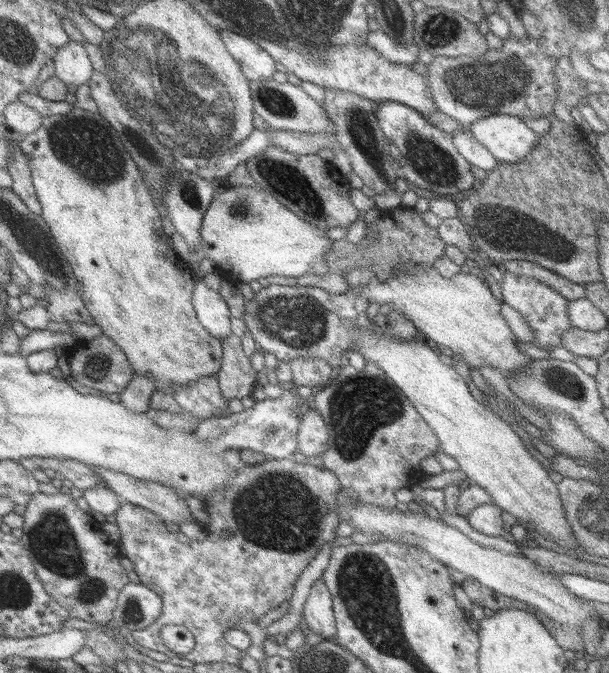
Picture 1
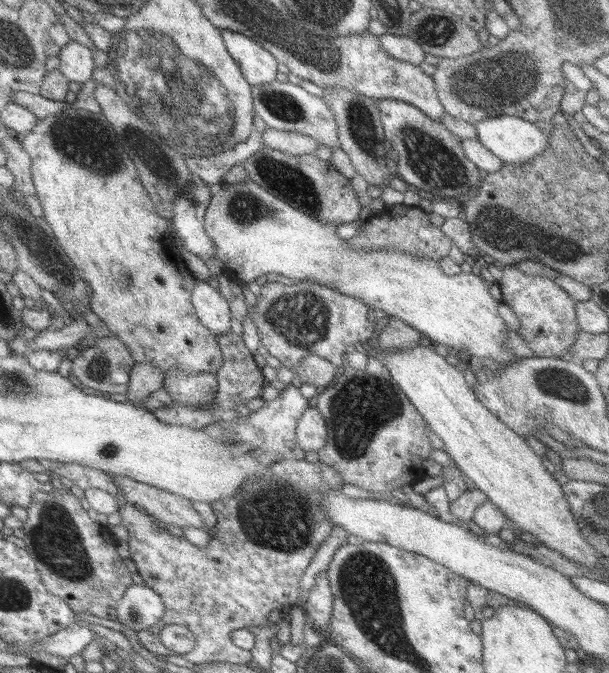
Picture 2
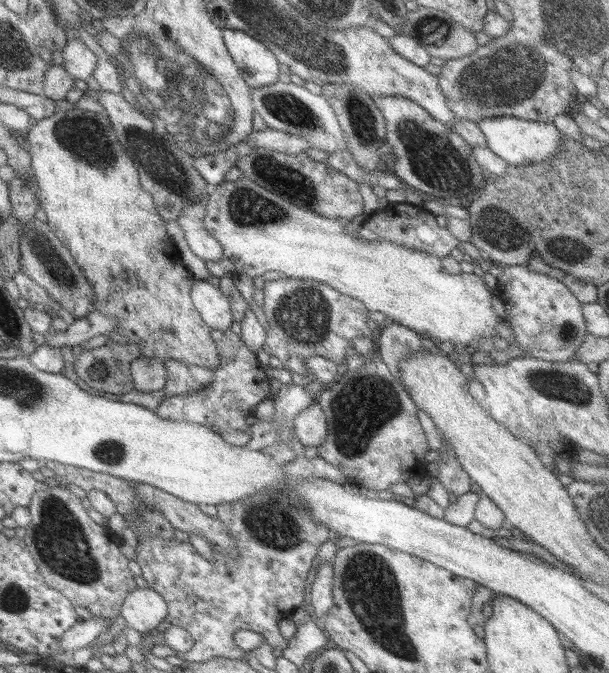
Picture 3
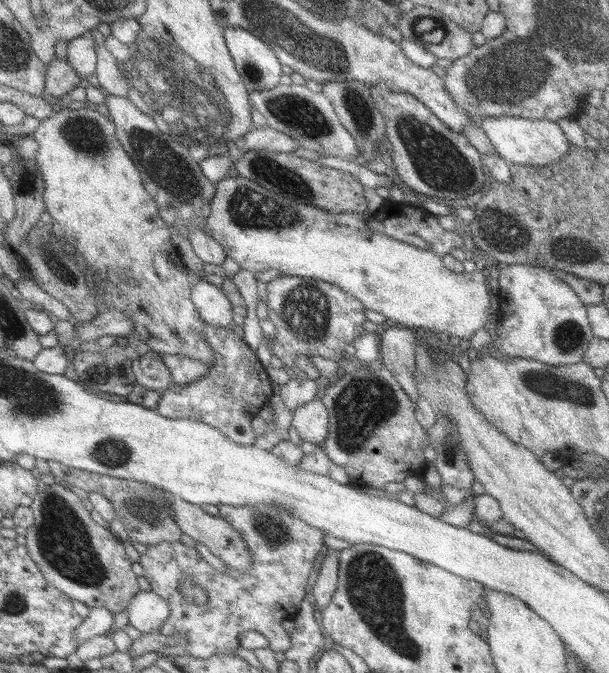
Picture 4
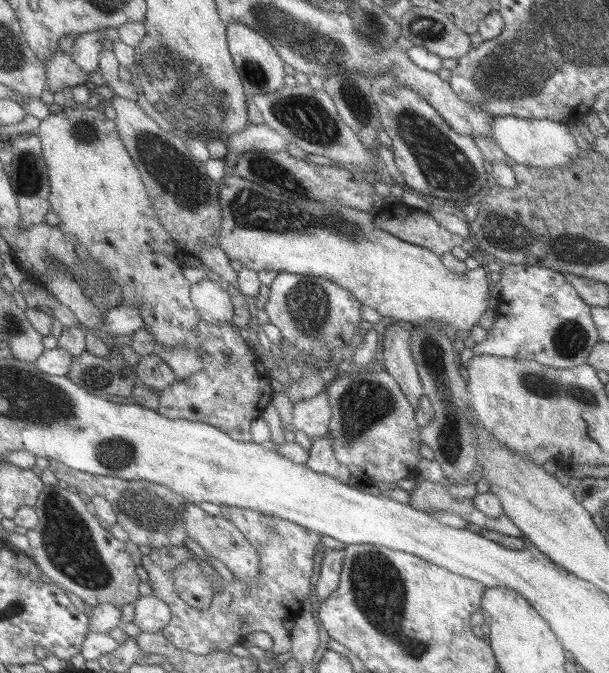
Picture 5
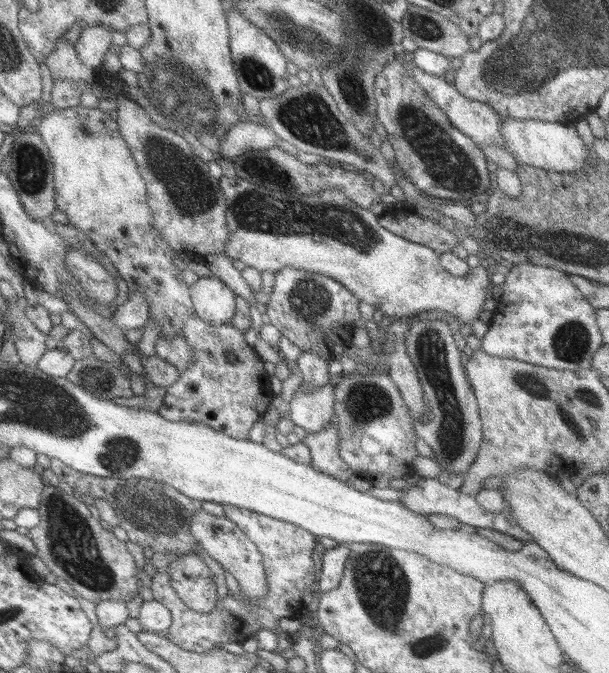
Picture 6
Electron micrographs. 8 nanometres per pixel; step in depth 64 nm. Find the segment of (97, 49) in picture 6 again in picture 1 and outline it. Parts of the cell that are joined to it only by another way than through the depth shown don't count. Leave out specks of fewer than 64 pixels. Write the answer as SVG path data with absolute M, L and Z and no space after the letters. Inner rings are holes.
M78 40L68 41L52 56L53 76L67 85L83 85L89 81L92 67L86 51Z

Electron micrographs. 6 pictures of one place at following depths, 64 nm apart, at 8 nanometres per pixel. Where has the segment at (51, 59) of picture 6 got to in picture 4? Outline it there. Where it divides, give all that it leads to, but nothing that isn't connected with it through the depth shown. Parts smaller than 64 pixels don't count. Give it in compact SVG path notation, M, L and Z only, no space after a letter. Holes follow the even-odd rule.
M55 57L45 68L42 94L49 94L56 99L67 96L67 92L78 86L81 79L71 70L65 59Z

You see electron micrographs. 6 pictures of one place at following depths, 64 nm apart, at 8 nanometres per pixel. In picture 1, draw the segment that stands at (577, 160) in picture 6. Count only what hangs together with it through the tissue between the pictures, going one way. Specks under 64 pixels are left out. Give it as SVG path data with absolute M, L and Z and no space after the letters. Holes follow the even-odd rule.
M490 114L467 127L472 138L500 163L515 163L526 158L537 145L537 136L519 117Z

